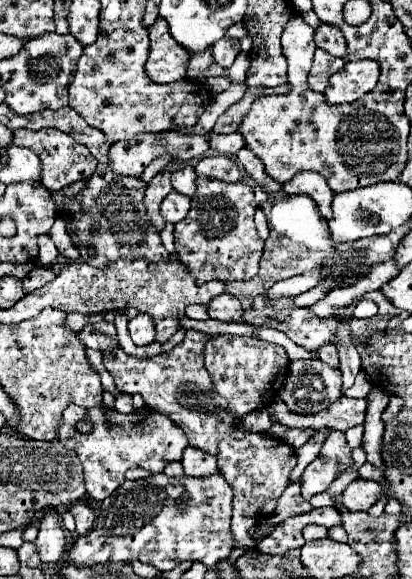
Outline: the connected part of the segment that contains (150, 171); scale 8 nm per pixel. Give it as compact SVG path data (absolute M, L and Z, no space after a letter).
M168 155L156 158L156 160L154 160L149 166L146 167L140 178L142 178L144 182L149 183L152 178L154 178L158 172L163 170L165 166L167 166L171 161L172 157Z

